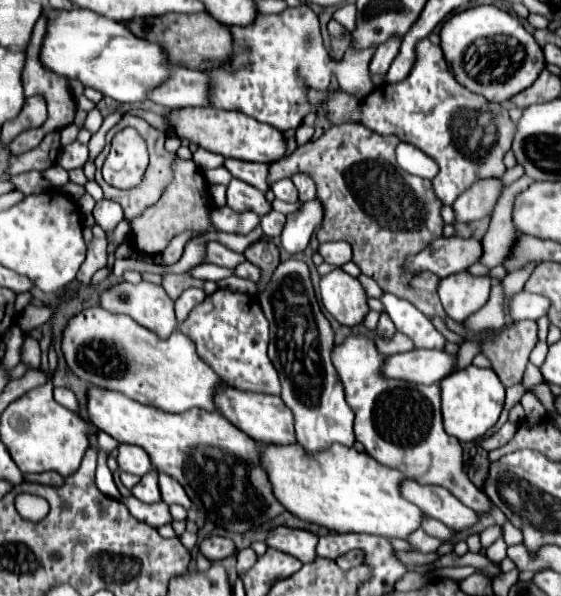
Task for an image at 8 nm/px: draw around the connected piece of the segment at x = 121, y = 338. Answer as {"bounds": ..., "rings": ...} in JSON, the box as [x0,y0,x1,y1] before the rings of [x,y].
{"bounds":[62,307,222,413],"rings":[[[90,307],[68,319],[64,333],[62,333],[62,353],[64,353],[64,359],[70,367],[70,371],[74,375],[78,375],[80,379],[84,379],[86,383],[104,387],[110,391],[120,391],[126,397],[130,397],[142,405],[152,405],[152,407],[168,411],[168,413],[184,413],[192,407],[216,411],[214,391],[216,391],[218,383],[222,383],[222,381],[198,357],[194,343],[190,339],[186,339],[186,335],[180,335],[178,331],[174,331],[168,339],[160,339],[152,331],[140,327],[136,321],[132,321],[126,315],[114,315],[102,307]]]}

